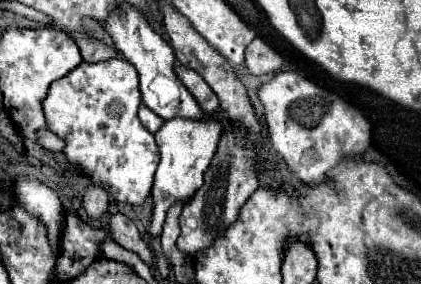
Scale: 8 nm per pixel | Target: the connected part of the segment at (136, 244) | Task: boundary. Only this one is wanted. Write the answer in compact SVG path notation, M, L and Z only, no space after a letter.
M121 213L111 215L109 227L111 227L113 239L115 239L121 247L137 253L137 255L145 261L145 265L149 265L149 267L153 265L153 251L149 249L149 245L147 245L145 241L141 241L139 229L137 229L137 225L135 225L129 217L125 217L125 215L121 215Z

